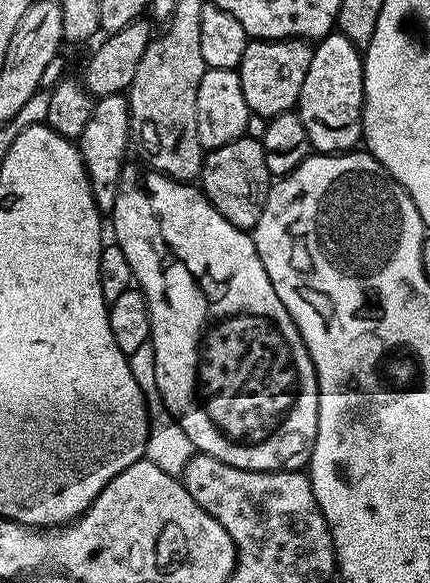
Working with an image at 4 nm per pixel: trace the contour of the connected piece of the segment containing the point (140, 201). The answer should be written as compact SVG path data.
M127 164L122 170L122 182L116 195L116 203L112 220L114 220L113 240L124 251L125 257L134 272L137 288L141 289L148 303L150 312L149 343L156 355L156 387L160 387L162 404L178 422L184 434L194 444L195 450L207 453L220 463L228 463L232 467L240 467L248 471L272 471L273 469L301 470L309 466L310 456L316 443L316 427L318 426L318 380L312 359L308 355L308 347L292 319L288 315L288 307L280 303L280 295L276 295L276 287L268 279L268 271L264 271L264 263L260 263L260 255L254 246L254 238L247 230L238 229L207 199L197 184L177 181L157 173L154 169L141 164Z

